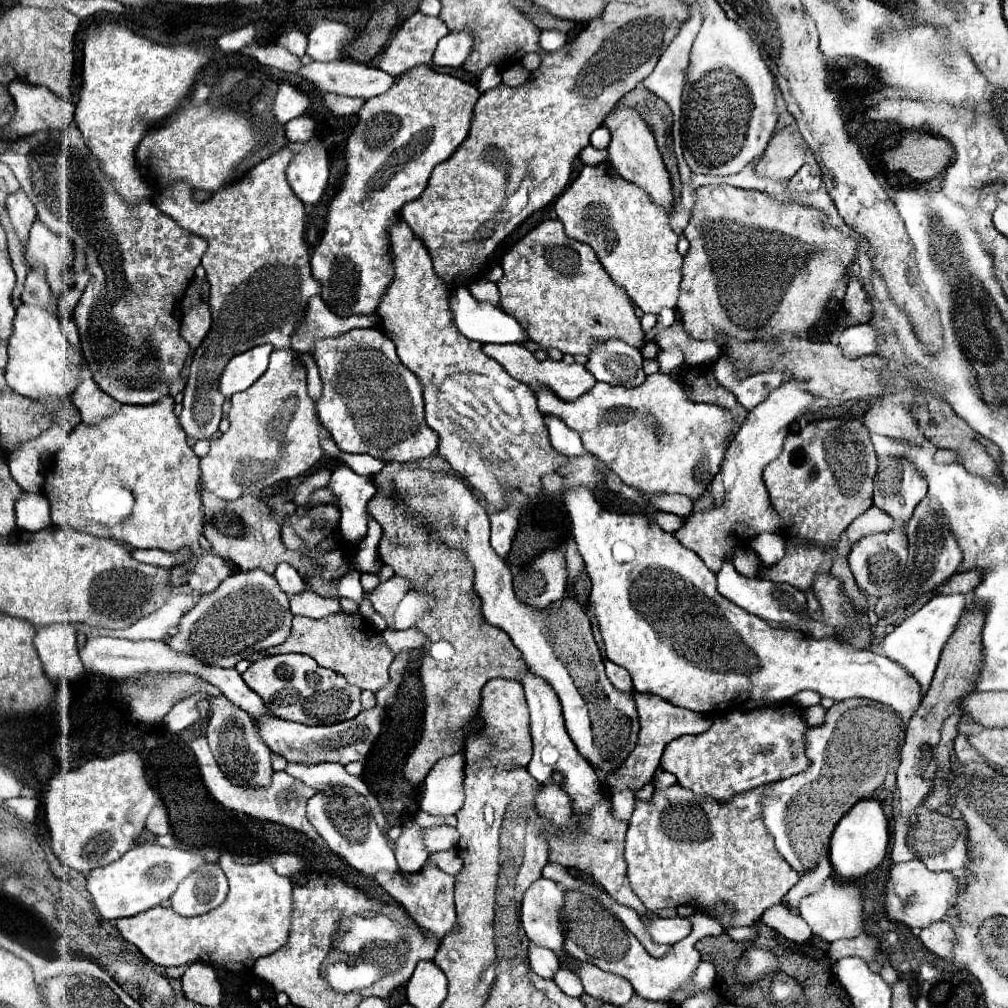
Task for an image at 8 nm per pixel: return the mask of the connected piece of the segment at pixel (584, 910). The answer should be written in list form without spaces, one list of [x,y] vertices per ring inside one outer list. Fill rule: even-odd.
[[[570,889],[564,893],[564,897],[566,897],[566,905],[560,913],[564,925],[564,953],[568,953],[578,961],[592,963],[602,971],[610,971],[628,979],[640,997],[654,1001],[658,999],[670,1001],[672,991],[688,987],[690,977],[700,961],[700,953],[694,949],[694,943],[700,937],[724,931],[716,919],[712,919],[702,911],[696,911],[692,915],[692,925],[694,925],[692,933],[686,939],[678,941],[668,955],[654,959],[646,953],[646,949],[638,943],[638,939],[622,925],[622,921],[612,911],[608,911],[598,899],[580,893],[580,889]]]

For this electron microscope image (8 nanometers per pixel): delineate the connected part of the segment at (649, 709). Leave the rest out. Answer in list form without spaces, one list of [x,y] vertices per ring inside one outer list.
[[[636,693],[634,695],[636,699],[636,709],[638,709],[638,715],[640,715],[640,737],[638,737],[638,743],[634,747],[634,751],[630,753],[630,757],[624,761],[624,765],[606,777],[606,787],[610,793],[618,793],[618,791],[638,791],[642,789],[646,783],[652,781],[658,765],[660,765],[660,757],[662,757],[662,751],[664,747],[672,741],[672,739],[678,739],[682,735],[698,735],[698,733],[704,733],[706,729],[710,729],[712,725],[712,717],[710,715],[702,715],[702,713],[694,713],[694,711],[688,711],[688,709],[682,709],[682,707],[676,707],[676,705],[670,705],[668,701],[656,697],[656,695],[650,695],[650,693]]]

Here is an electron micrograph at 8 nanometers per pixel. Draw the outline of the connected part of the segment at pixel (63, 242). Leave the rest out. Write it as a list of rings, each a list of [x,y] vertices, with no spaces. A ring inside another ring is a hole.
[[[40,221],[32,225],[30,237],[24,247],[24,259],[28,267],[44,271],[54,297],[50,311],[56,315],[60,315],[58,303],[70,283],[70,273],[68,273],[70,251],[72,251],[72,245],[66,237],[60,237],[48,231]]]

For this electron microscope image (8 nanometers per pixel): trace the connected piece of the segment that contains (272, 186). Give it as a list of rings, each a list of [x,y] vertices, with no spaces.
[[[280,149],[272,157],[264,159],[256,167],[252,167],[242,179],[226,185],[218,193],[214,193],[208,201],[194,201],[192,185],[182,181],[168,185],[156,199],[156,207],[172,217],[184,231],[194,235],[202,235],[208,241],[208,249],[202,257],[202,267],[206,269],[206,279],[210,283],[210,309],[212,309],[212,329],[196,349],[190,377],[184,389],[180,425],[188,437],[194,441],[210,439],[218,431],[218,423],[222,419],[222,403],[224,395],[218,389],[218,379],[226,367],[226,363],[254,345],[272,343],[274,349],[284,347],[284,341],[290,341],[294,329],[298,327],[300,319],[304,317],[308,297],[320,293],[320,285],[314,281],[310,273],[310,255],[304,239],[304,203],[298,201],[294,191],[290,189],[284,169],[294,153],[288,149]]]

